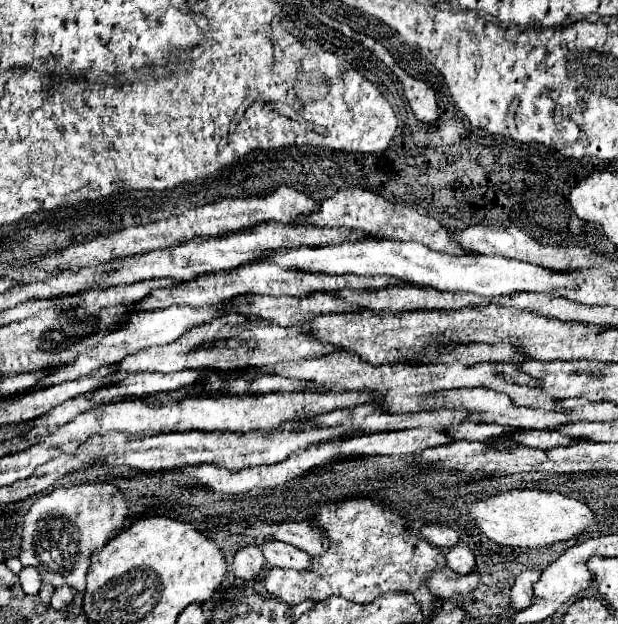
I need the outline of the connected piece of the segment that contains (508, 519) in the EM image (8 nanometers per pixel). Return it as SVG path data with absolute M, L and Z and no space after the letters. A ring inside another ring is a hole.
M513 489L485 499L477 499L469 507L469 515L491 541L499 545L527 549L537 549L543 545L579 537L585 531L585 527L593 523L593 513L583 501L537 489Z

